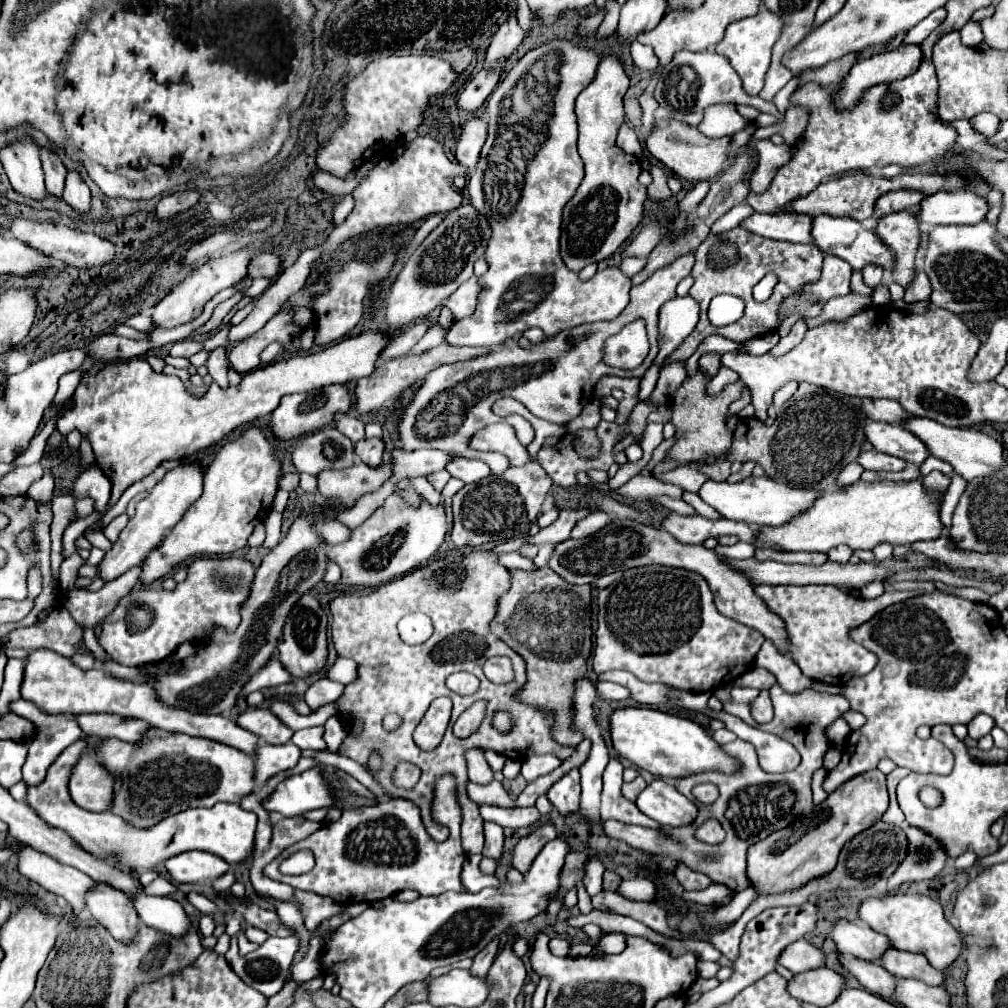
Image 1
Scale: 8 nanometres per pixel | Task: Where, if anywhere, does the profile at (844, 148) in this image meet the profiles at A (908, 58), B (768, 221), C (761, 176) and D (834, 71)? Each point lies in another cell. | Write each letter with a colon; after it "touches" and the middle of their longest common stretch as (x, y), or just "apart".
A: touches (873, 86)
B: touches (768, 213)
C: touches (775, 174)
D: touches (818, 84)

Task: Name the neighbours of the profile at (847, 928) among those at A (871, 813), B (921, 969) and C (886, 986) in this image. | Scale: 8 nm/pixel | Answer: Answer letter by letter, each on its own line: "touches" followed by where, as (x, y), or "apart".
A: apart
B: touches (884, 954)
C: touches (859, 959)

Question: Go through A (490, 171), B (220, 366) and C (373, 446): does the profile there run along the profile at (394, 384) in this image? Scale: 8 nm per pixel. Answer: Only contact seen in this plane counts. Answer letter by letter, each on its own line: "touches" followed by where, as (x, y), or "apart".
A: touches (469, 345)
B: apart
C: apart

